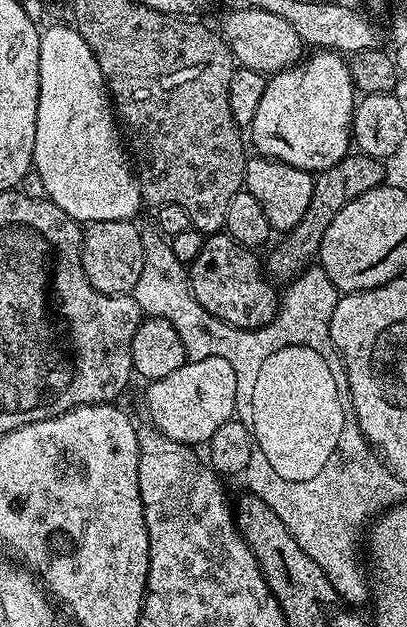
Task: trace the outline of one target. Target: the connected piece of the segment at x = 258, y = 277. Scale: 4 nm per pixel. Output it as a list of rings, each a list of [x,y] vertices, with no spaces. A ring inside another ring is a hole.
[[[218,233],[206,238],[199,257],[187,267],[189,288],[195,301],[199,301],[207,313],[233,327],[265,327],[273,322],[279,310],[279,291],[277,295],[263,270],[262,260],[260,263],[253,255],[256,254],[250,248],[239,245],[229,234]]]

